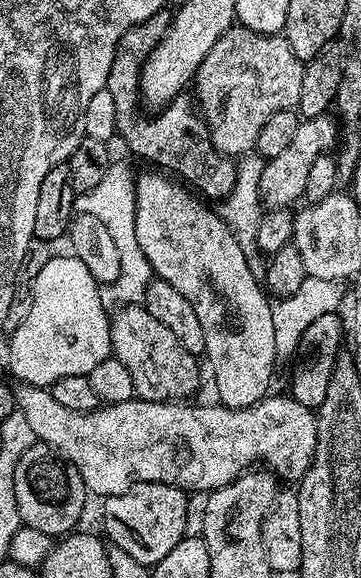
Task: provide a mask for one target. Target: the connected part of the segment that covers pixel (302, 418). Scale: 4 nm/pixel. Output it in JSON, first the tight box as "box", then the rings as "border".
{"box":[16,384,317,500],"border":[[[24,384],[16,387],[17,392],[17,408],[23,412],[23,416],[27,416],[27,421],[31,424],[31,428],[35,432],[38,443],[50,446],[51,449],[60,454],[71,463],[81,474],[81,479],[85,485],[86,491],[90,495],[98,494],[101,500],[127,492],[127,488],[131,488],[136,482],[164,482],[167,474],[165,474],[165,462],[169,466],[177,466],[181,462],[181,446],[185,449],[185,463],[182,464],[176,481],[182,487],[190,488],[194,486],[197,490],[208,492],[210,490],[218,490],[227,484],[231,484],[239,475],[244,474],[246,470],[256,467],[258,464],[264,464],[272,473],[276,474],[278,479],[287,481],[289,484],[300,483],[301,477],[307,472],[307,468],[311,464],[311,460],[315,456],[315,444],[317,443],[317,416],[314,411],[308,410],[303,404],[296,402],[292,396],[284,396],[285,398],[273,398],[274,396],[266,396],[261,401],[256,402],[254,406],[245,406],[242,410],[232,410],[229,406],[214,404],[214,406],[189,406],[193,404],[182,404],[180,401],[172,402],[148,402],[142,398],[134,396],[130,402],[114,402],[112,404],[102,405],[95,410],[87,412],[75,412],[75,408],[66,408],[64,404],[59,404],[59,400],[55,400],[52,389],[44,386],[27,386]]]}

